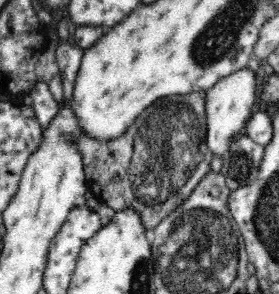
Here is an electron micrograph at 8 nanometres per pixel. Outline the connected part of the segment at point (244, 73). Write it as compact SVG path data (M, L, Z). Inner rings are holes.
M248 67L224 76L217 84L206 92L205 117L207 120L206 144L214 156L222 157L230 150L230 145L241 134L248 119L256 109L256 89L258 80L256 73Z

